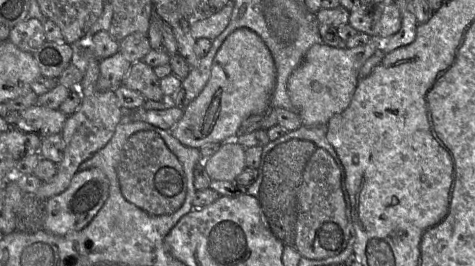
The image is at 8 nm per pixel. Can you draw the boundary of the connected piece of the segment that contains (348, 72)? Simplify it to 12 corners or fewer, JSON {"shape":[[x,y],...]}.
{"shape":[[380,45],[308,49],[287,81],[303,126],[349,106]]}

